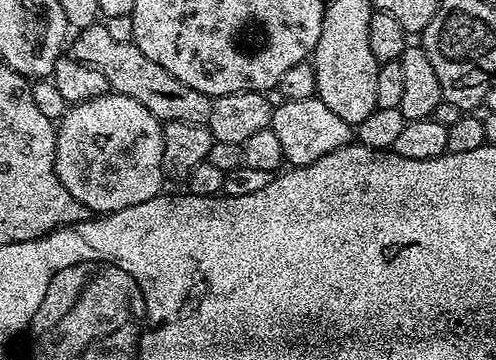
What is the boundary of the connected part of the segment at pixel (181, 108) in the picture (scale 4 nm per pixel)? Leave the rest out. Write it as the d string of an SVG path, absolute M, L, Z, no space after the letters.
M103 23L80 30L74 37L77 38L74 41L72 38L71 56L76 61L82 61L95 67L95 71L103 71L112 92L127 95L131 99L135 99L135 103L143 103L143 107L147 107L147 111L151 111L151 115L155 115L157 120L162 123L174 121L175 123L208 126L211 107L213 106L211 98L203 95L203 91L195 91L195 87L187 87L187 83L179 83L179 79L175 79L175 75L171 75L171 71L163 71L163 67L159 67L159 63L147 59L147 55L143 55L143 51L139 51L139 47L134 45L132 41L119 43L119 39L112 37Z

